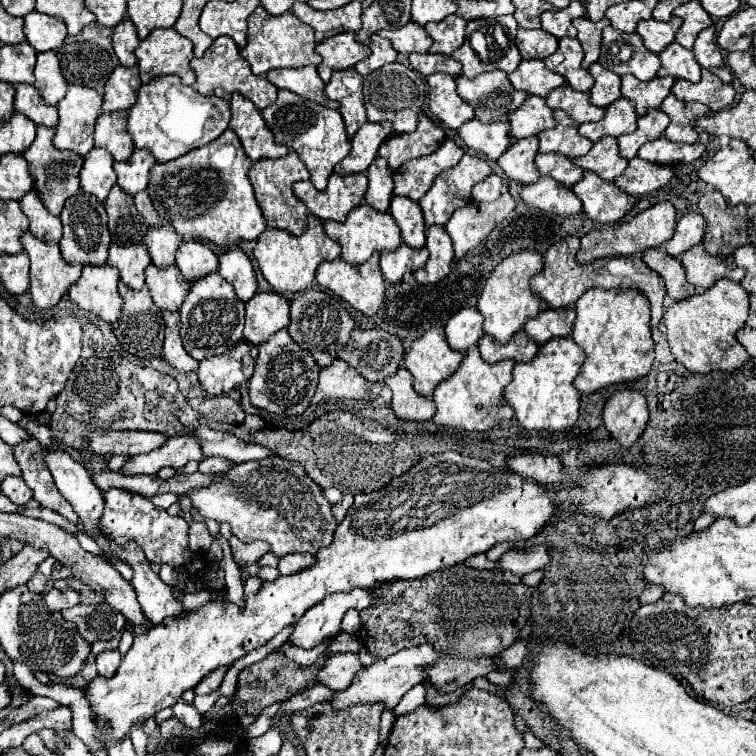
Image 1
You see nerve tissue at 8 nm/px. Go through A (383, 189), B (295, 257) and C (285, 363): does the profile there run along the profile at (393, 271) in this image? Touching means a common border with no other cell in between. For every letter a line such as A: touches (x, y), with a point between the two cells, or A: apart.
A: apart
B: apart
C: apart

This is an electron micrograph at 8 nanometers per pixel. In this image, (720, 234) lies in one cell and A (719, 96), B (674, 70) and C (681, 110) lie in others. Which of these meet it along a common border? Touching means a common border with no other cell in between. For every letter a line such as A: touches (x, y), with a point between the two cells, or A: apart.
A: apart
B: apart
C: apart

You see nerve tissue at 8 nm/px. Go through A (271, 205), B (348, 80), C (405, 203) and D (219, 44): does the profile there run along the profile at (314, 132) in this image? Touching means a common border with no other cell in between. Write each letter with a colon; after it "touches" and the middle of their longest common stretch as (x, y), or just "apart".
A: touches (302, 162)
B: touches (344, 124)
C: apart
D: touches (272, 103)

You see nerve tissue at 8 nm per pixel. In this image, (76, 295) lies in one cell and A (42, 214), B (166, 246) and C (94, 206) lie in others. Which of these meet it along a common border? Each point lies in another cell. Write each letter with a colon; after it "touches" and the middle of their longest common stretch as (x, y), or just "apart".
A: apart
B: apart
C: touches (94, 265)

